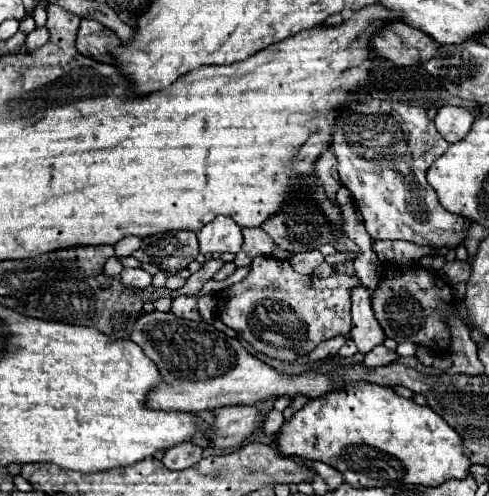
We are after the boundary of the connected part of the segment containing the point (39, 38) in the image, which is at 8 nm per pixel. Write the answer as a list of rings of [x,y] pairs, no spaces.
[[[36,28],[36,30],[32,30],[32,32],[28,34],[24,48],[26,48],[26,52],[34,52],[34,50],[38,50],[40,46],[44,46],[46,42],[48,42],[48,32],[46,32],[46,28]]]

